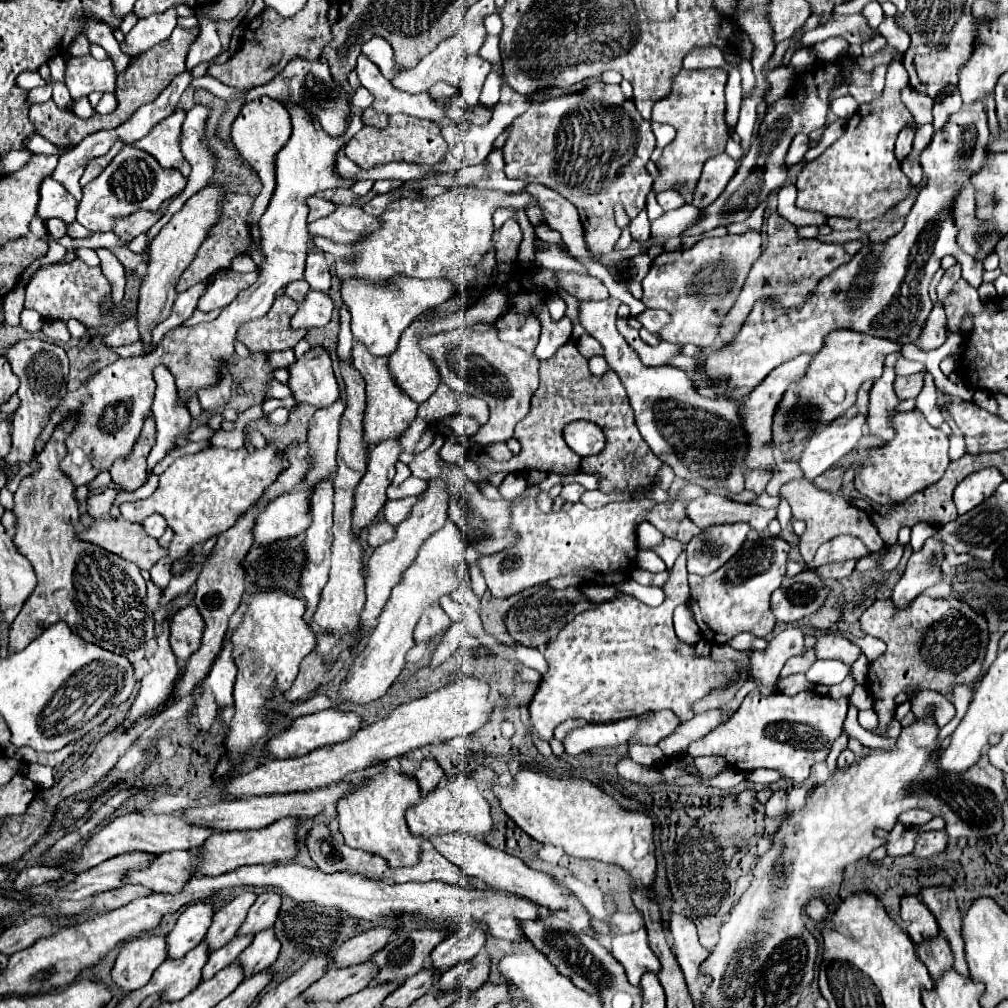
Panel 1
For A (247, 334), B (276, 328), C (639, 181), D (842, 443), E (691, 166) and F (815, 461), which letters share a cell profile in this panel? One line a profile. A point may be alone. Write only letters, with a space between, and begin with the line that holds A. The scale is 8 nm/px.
A B
C
D F
E

